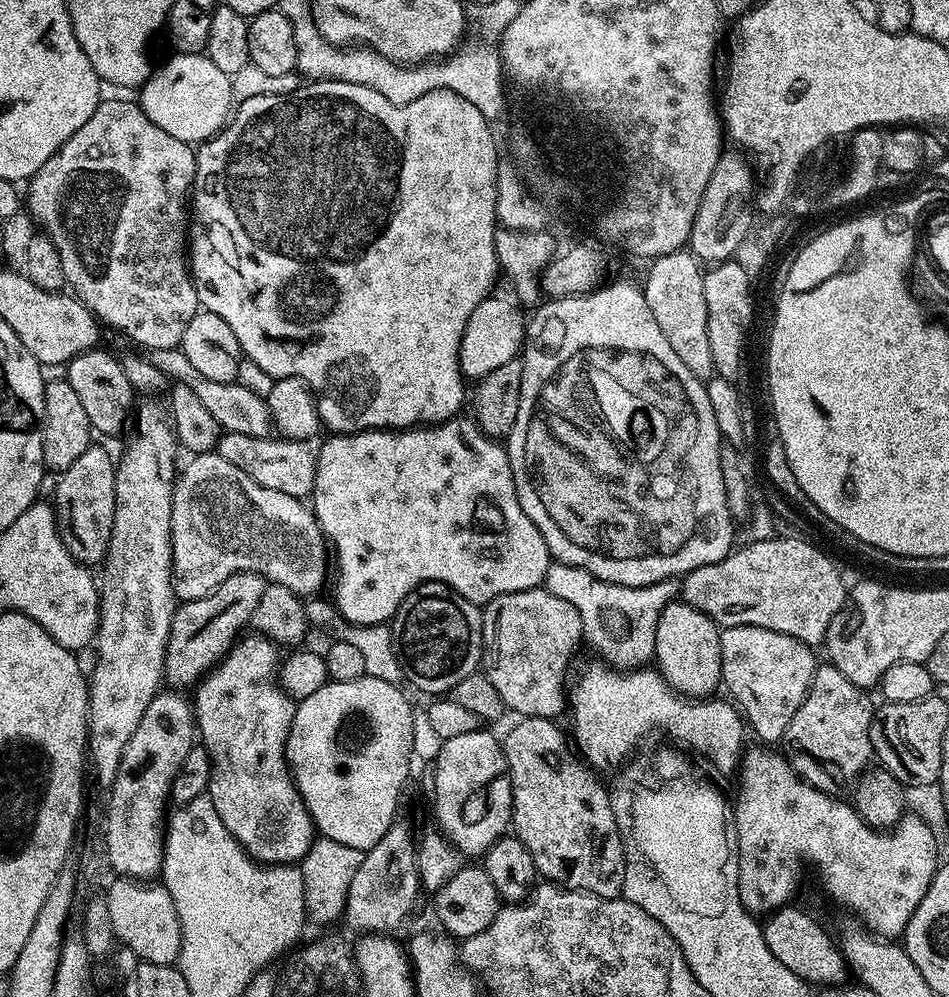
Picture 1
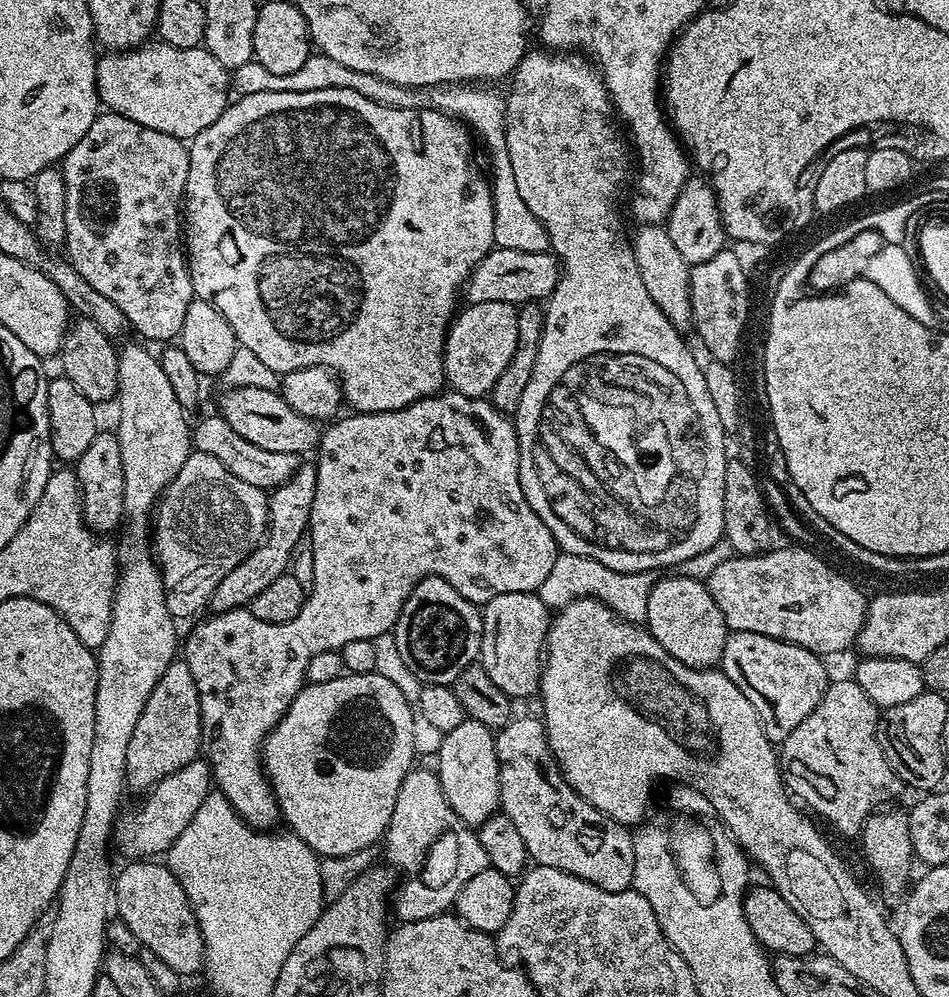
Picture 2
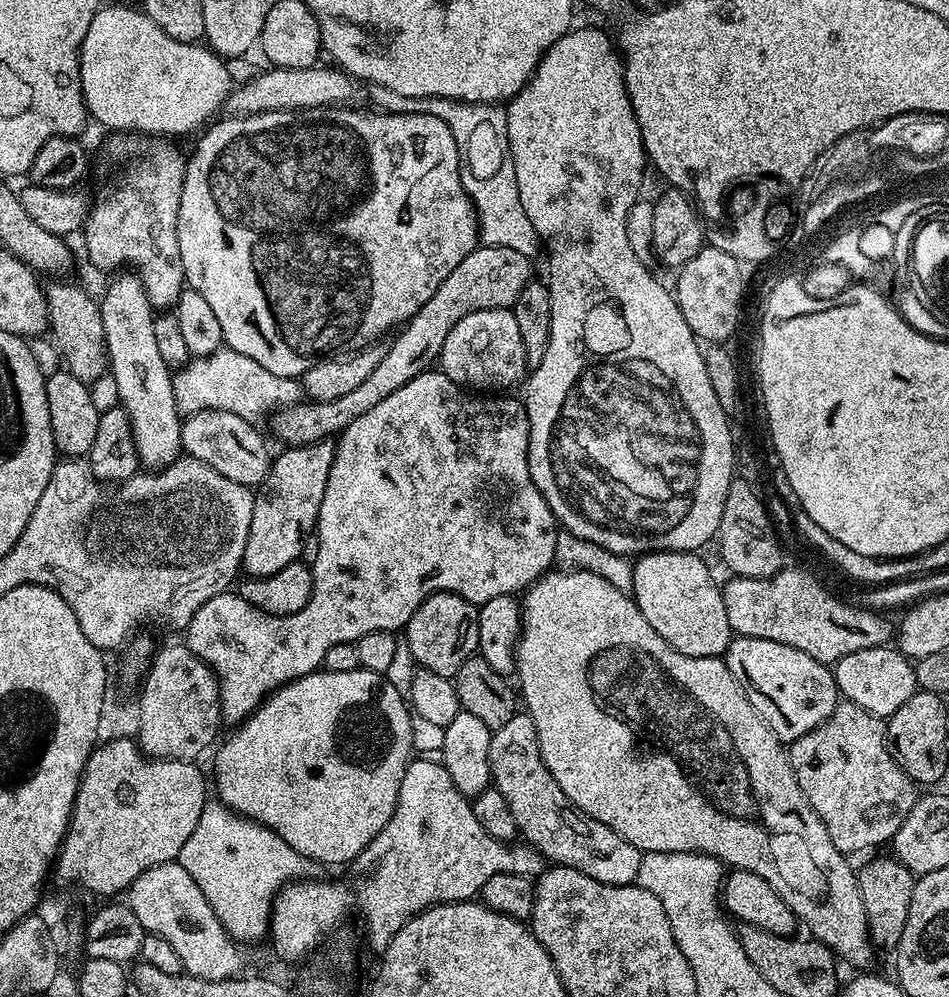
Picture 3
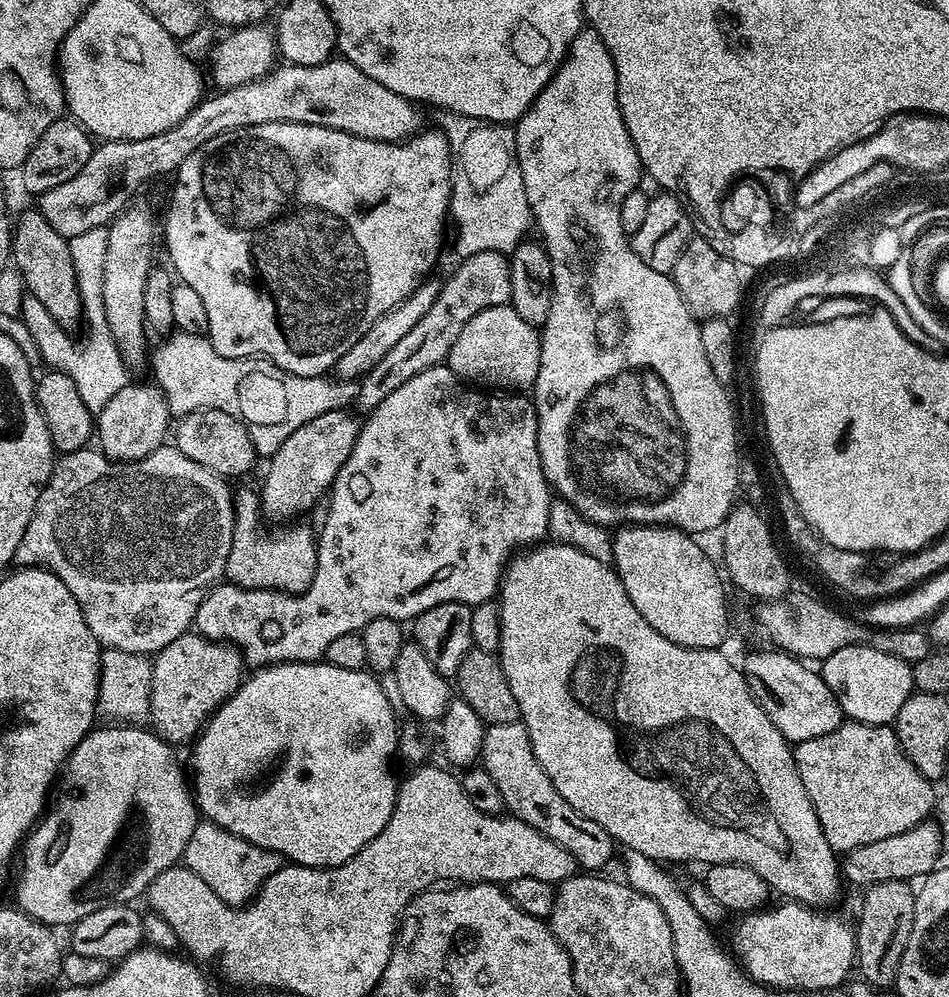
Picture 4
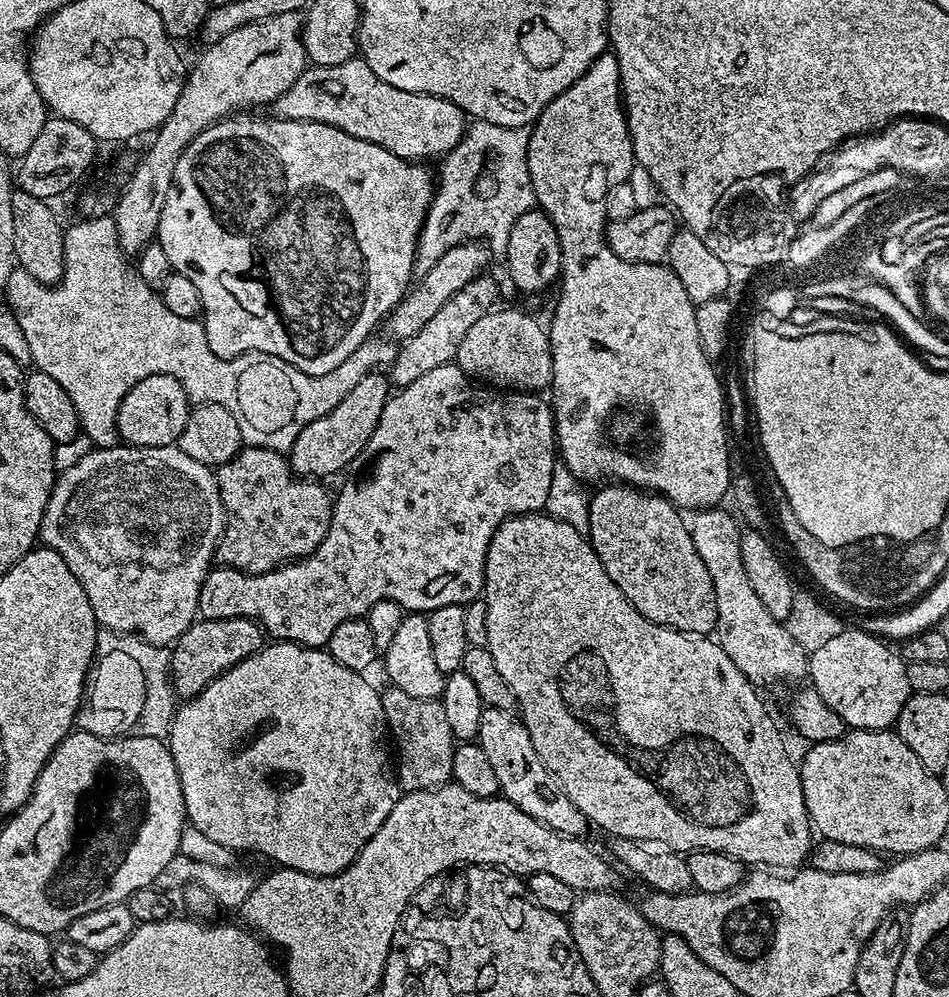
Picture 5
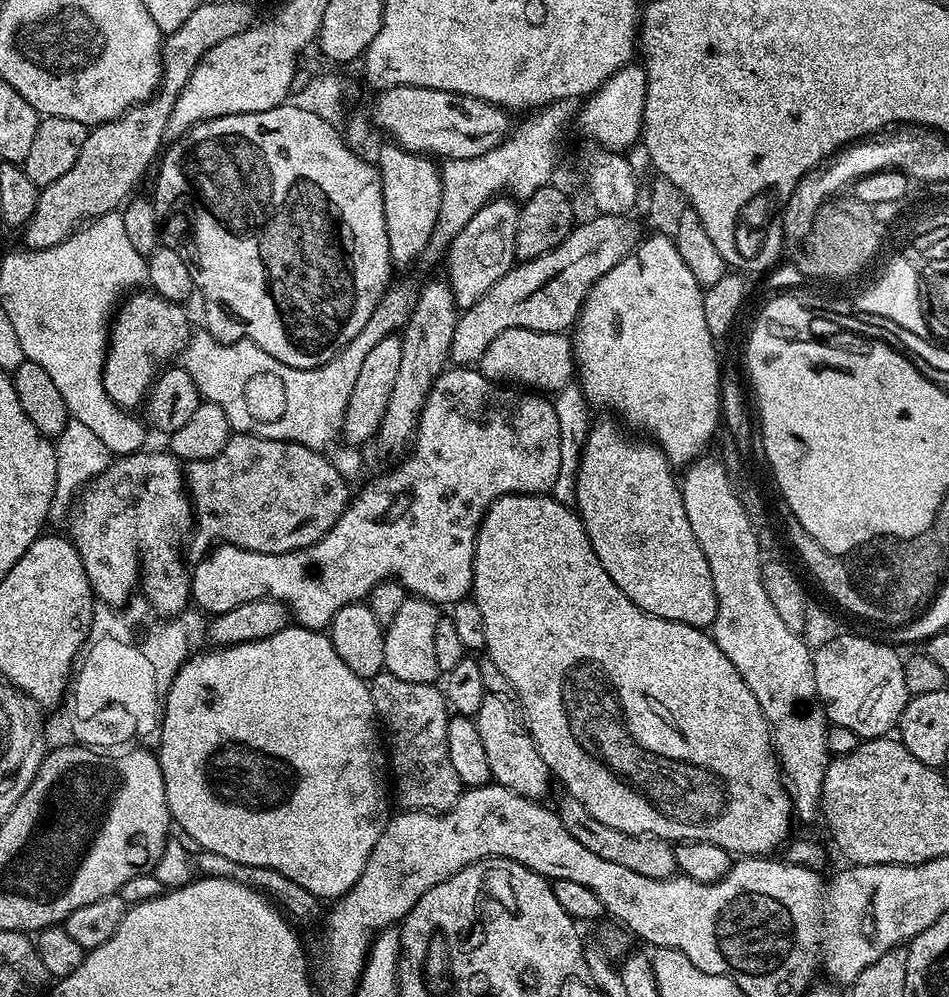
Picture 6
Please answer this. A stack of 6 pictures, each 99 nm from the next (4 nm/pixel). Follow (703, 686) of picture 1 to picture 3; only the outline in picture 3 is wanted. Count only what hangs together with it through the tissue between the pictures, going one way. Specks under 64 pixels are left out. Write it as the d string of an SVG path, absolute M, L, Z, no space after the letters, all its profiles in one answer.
M646 552L633 563L632 569L634 570L634 578L632 579L630 595L632 599L635 600L638 610L642 614L642 618L646 618L646 622L650 622L650 626L654 626L654 630L657 634L659 634L671 648L678 650L678 654L686 654L690 658L723 657L724 651L728 649L730 642L734 639L734 633L730 626L730 618L726 618L726 602L724 601L724 593L721 585L719 583L716 585L716 580L712 577L712 572L708 569L707 562L700 557L700 554L696 552Z

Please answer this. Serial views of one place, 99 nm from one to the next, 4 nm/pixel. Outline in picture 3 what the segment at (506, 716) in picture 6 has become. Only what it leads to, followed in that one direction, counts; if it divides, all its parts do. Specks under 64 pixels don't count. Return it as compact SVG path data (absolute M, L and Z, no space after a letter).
M518 714L514 718L510 718L510 722L506 722L506 726L493 731L488 747L488 765L492 771L491 783L506 797L506 802L514 814L517 833L531 847L535 848L545 861L561 868L573 868L586 874L586 878L594 878L598 882L610 886L636 884L641 852L634 846L630 846L630 842L626 842L626 838L622 838L614 830L610 830L610 826L602 826L602 822L598 822L594 818L590 818L590 814L578 810L578 806L574 806L570 802L570 798L566 798L566 794L562 794L558 782L554 782L550 770L546 770L546 766L542 762L534 722L527 714Z

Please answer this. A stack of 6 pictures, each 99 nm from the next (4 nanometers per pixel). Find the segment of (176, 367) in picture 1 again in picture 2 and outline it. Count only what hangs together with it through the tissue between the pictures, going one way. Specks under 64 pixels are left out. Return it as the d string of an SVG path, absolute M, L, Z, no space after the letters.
M242 386L228 388L220 400L219 415L223 416L236 433L246 438L246 442L254 442L254 446L262 446L262 450L274 450L281 454L300 456L309 452L315 453L320 447L321 425L317 421L300 414L288 405L279 391L258 386Z

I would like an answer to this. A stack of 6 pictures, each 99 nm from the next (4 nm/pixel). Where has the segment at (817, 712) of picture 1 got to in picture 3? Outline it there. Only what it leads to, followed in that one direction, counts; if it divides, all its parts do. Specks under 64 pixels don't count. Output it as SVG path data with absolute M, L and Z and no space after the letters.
M837 703L830 718L826 718L826 722L822 722L814 730L802 734L802 738L791 741L787 753L802 794L808 799L818 818L822 818L826 834L830 834L830 842L834 842L837 850L845 854L864 852L867 848L878 847L879 844L887 845L898 826L906 822L906 814L910 814L917 802L917 784L888 753L885 721L862 710L862 706L857 704Z

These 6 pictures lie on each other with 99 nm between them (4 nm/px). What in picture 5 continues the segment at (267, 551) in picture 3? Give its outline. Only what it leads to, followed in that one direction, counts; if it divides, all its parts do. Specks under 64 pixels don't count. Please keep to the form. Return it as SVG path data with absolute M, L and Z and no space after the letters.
M377 370L366 374L330 414L316 418L294 438L292 447L286 453L288 465L301 478L323 478L335 471L342 471L357 463L359 454L370 442L370 434L382 418L382 410L390 395L390 380L383 371Z

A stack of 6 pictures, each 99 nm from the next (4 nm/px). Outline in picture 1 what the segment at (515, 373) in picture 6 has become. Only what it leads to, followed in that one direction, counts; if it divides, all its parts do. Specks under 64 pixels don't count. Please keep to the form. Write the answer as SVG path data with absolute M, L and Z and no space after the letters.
M498 296L488 297L475 307L459 346L460 370L465 379L479 380L519 355L526 335L526 316L521 311L513 299Z

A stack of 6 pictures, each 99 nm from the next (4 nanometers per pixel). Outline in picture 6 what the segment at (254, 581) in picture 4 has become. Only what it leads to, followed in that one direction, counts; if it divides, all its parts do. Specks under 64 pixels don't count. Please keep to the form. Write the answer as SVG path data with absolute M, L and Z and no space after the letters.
M245 432L233 434L214 458L187 461L186 483L194 509L194 527L186 544L186 556L192 562L208 555L217 541L262 554L286 554L308 548L336 525L350 503L349 481L325 453L315 452L298 442L251 436Z

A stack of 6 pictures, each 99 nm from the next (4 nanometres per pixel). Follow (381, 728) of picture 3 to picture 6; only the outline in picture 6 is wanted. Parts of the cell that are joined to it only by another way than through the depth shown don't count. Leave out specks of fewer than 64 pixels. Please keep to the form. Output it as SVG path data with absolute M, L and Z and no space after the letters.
M289 626L278 634L270 634L270 638L251 640L245 644L216 646L211 650L213 652L189 655L162 701L158 755L162 778L166 782L166 802L172 815L172 824L178 826L180 832L190 834L197 849L222 854L222 858L230 858L230 862L235 864L278 870L278 874L286 874L290 882L298 882L298 886L316 897L317 901L339 900L350 891L354 882L358 882L370 858L370 850L374 850L378 838L382 838L382 830L386 830L390 819L390 761L378 731L378 717L369 681L358 678L358 674L354 674L354 670L350 670L350 666L346 666L346 662L338 658L338 650L334 650L327 635L314 628Z

